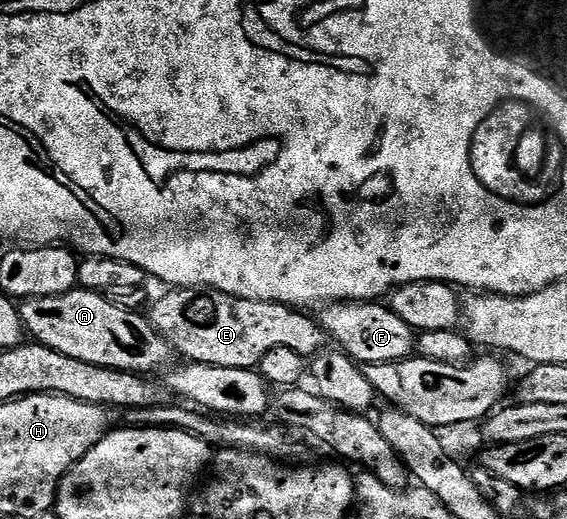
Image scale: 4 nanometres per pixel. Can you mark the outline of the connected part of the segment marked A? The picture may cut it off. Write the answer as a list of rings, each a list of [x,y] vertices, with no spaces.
[[[76,288],[61,296],[27,298],[18,307],[23,327],[30,337],[31,335],[34,337],[32,339],[36,343],[49,346],[73,359],[84,360],[86,363],[114,370],[132,370],[133,373],[144,376],[155,372],[151,370],[161,369],[162,371],[172,361],[170,358],[171,354],[173,355],[173,347],[152,324],[150,317],[134,310],[118,307],[117,304],[111,304],[100,291]]]

